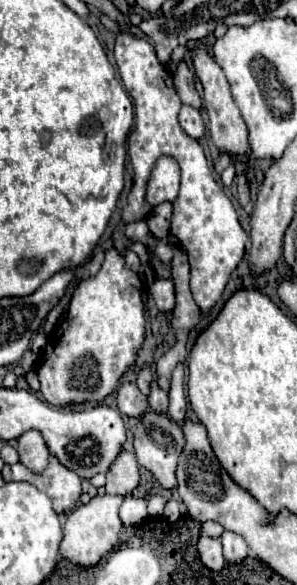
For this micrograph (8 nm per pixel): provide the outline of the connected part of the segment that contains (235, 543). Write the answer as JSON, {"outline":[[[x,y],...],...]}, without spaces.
{"outline":[[[224,532],[222,536],[222,546],[224,546],[224,558],[228,562],[242,562],[248,556],[248,544],[242,536],[236,532]]]}

